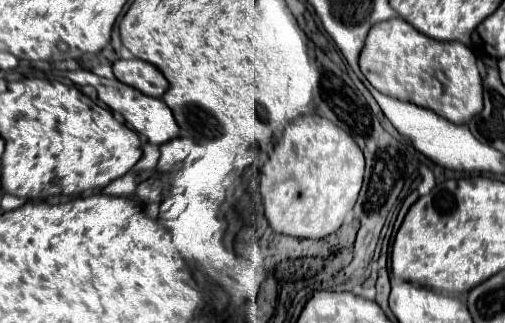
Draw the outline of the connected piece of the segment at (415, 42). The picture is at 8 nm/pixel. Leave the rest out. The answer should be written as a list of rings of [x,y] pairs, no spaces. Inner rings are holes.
[[[402,18],[370,30],[360,54],[360,70],[378,92],[428,108],[454,124],[466,124],[482,110],[482,78],[472,50],[460,42],[432,40]]]

